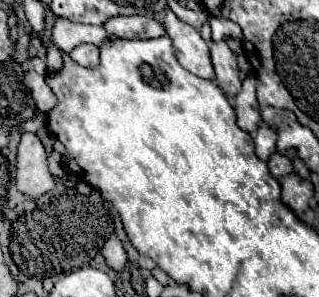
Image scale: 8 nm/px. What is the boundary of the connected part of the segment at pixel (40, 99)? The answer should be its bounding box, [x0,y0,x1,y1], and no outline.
[25,71,57,113]

